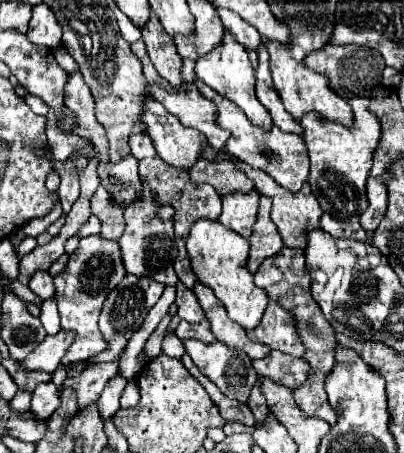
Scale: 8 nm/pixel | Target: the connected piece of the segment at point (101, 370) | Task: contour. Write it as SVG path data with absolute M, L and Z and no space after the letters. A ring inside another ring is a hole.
M122 353L120 357L112 363L96 363L96 365L86 365L86 369L76 377L76 379L66 379L64 387L72 387L78 395L78 405L80 407L86 407L90 405L92 401L96 401L102 393L102 389L106 387L108 379L112 375L118 373L118 365L120 365L120 359L122 359Z

